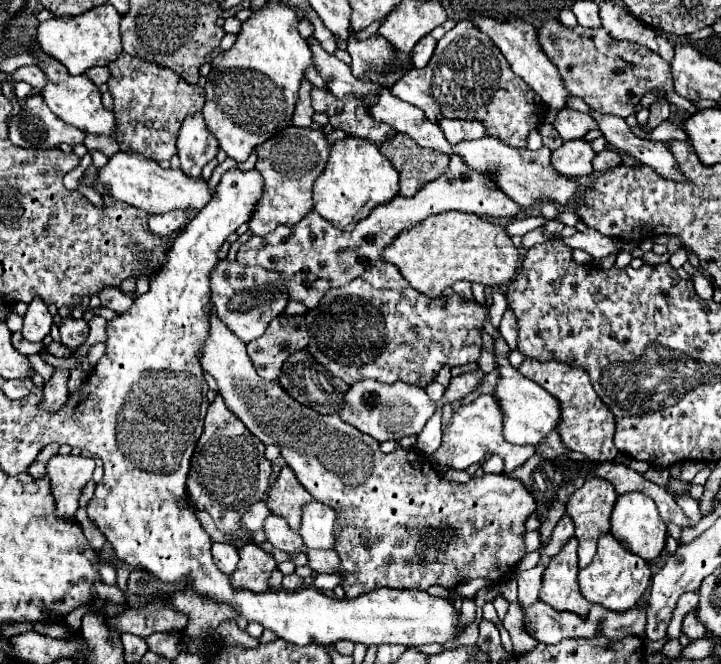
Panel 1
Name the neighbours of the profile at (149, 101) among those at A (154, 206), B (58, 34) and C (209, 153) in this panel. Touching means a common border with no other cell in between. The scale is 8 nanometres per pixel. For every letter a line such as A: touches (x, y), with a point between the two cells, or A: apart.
A: touches (140, 154)
B: touches (114, 59)
C: touches (179, 129)

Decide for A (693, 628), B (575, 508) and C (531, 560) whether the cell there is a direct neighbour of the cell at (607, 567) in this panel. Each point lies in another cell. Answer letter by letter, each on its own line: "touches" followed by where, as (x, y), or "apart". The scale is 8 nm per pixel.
A: apart
B: touches (596, 550)
C: apart

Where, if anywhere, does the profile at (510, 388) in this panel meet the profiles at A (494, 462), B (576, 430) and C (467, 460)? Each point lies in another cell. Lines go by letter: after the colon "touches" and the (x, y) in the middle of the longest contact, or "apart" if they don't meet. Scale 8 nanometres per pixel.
A: apart
B: touches (547, 391)
C: touches (501, 427)

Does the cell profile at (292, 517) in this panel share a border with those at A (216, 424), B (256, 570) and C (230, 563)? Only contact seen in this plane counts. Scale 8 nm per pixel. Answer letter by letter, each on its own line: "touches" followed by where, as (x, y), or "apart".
A: touches (267, 492)
B: apart
C: apart

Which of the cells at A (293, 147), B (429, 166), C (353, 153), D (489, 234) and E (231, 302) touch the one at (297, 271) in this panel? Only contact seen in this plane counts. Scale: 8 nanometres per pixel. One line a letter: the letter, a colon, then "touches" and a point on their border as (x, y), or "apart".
A: touches (282, 225)
B: touches (427, 183)
C: touches (357, 222)
D: touches (426, 219)
E: touches (268, 269)

